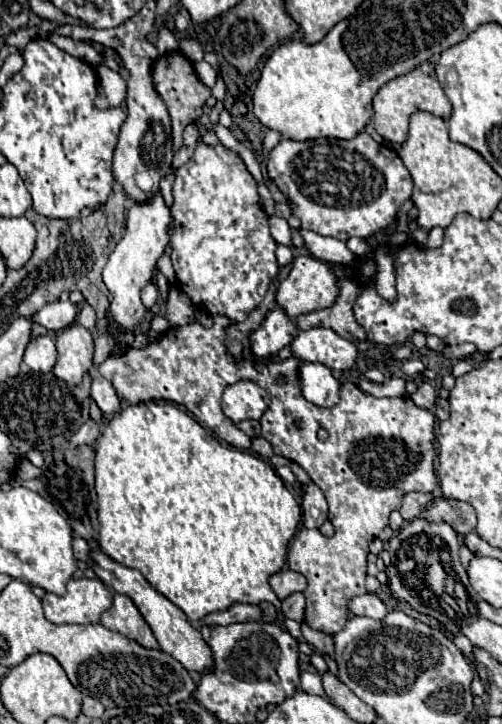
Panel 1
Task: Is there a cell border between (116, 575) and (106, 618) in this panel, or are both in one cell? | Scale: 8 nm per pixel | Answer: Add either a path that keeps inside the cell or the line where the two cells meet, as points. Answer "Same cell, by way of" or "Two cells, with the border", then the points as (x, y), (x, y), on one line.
Two cells, with the border (114, 592), (131, 597), (133, 603), (135, 603), (141, 615), (149, 624), (155, 639), (159, 642), (160, 649)

